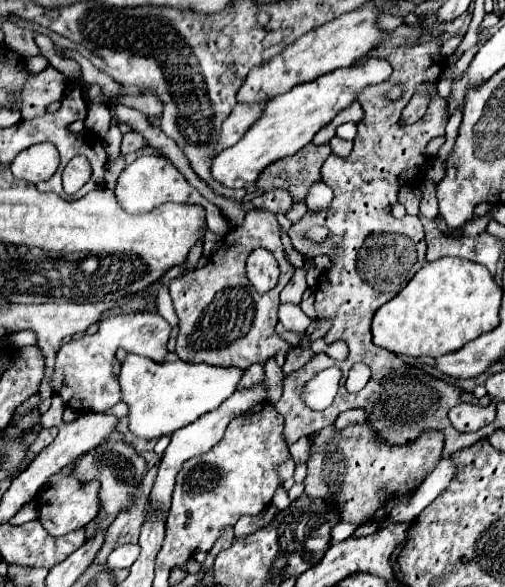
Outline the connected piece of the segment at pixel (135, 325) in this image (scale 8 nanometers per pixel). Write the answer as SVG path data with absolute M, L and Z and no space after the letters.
M151 311L123 313L117 317L103 319L99 323L97 333L83 335L81 339L69 341L59 349L51 379L53 393L63 399L65 407L71 407L77 413L107 411L121 401L121 387L117 383L117 375L113 373L117 349L125 349L127 353L149 357L153 361L163 361L167 355L169 335L171 325L159 313Z

